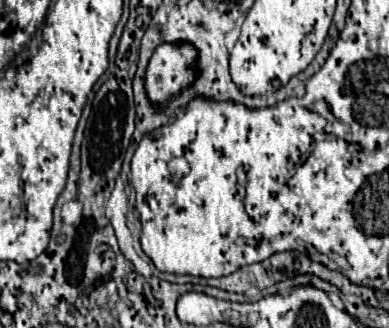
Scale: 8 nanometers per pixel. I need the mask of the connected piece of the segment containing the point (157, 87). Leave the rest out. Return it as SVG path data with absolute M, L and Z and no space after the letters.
M162 44L156 48L148 70L146 70L146 92L154 104L164 104L168 98L174 98L184 86L188 86L194 80L194 66L196 60L196 50L188 44L184 46L174 46L174 44Z

